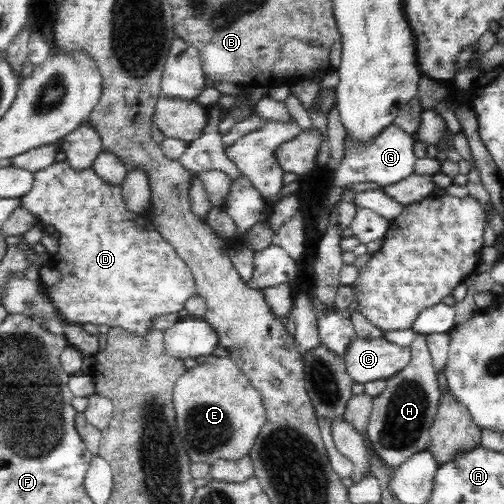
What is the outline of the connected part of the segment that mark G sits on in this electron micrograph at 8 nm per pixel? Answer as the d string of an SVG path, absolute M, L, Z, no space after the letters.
M393 124L382 130L382 134L377 139L370 140L368 144L355 144L353 140L344 140L344 158L335 170L327 199L320 201L323 211L319 212L319 217L316 218L319 220L326 207L331 209L338 203L349 185L374 182L380 185L380 188L386 188L414 175L414 165L418 160L418 157L414 156L414 144L414 138L410 134Z

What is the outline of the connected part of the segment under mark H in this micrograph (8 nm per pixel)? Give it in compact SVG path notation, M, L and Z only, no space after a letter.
M416 334L409 346L410 362L400 372L386 380L386 389L373 398L372 410L366 421L365 436L369 448L381 457L381 464L398 468L413 454L428 448L430 428L441 395L431 354L426 344L426 334Z

